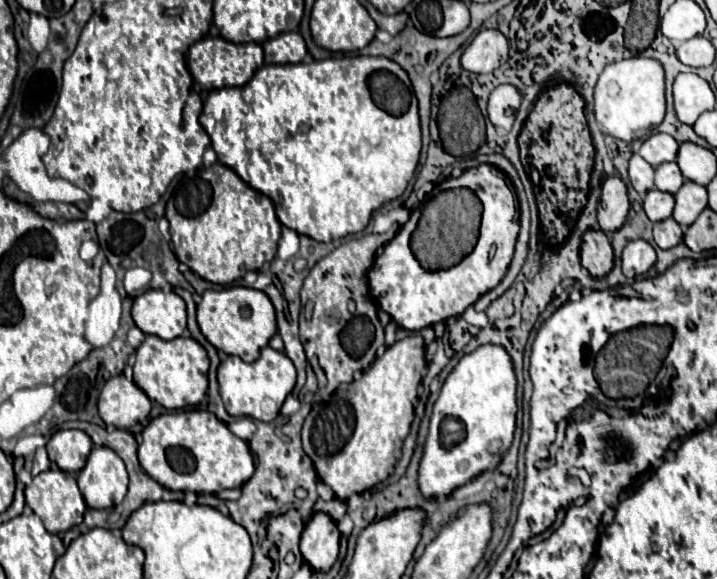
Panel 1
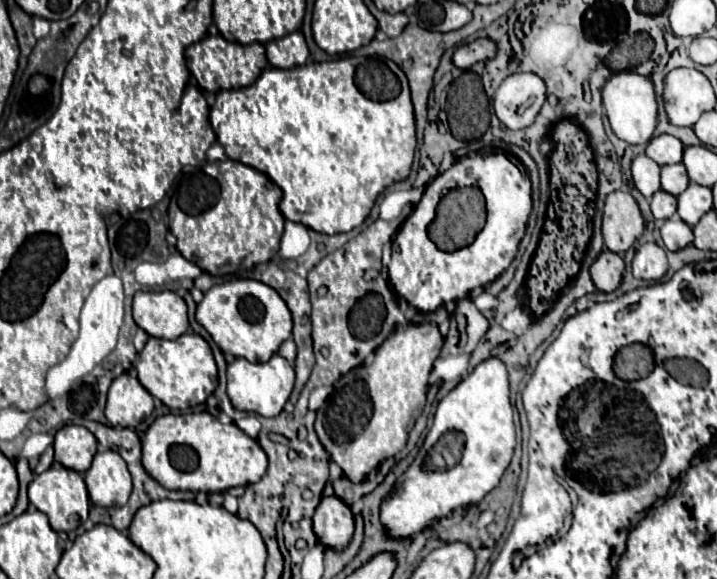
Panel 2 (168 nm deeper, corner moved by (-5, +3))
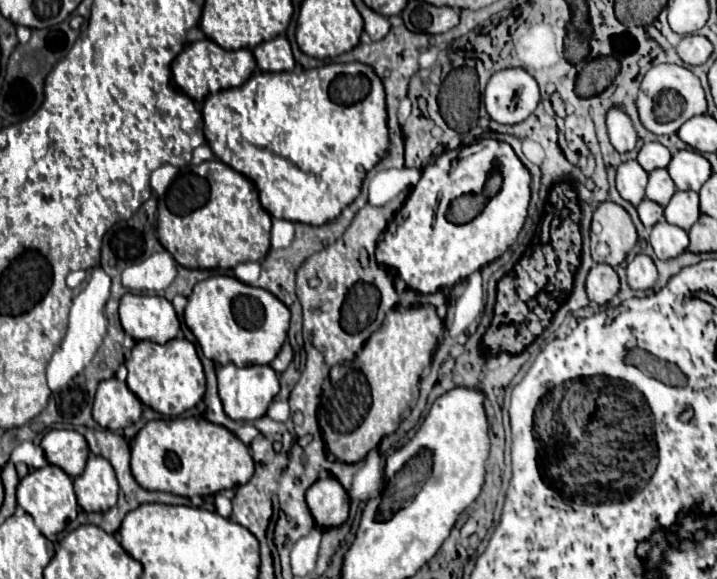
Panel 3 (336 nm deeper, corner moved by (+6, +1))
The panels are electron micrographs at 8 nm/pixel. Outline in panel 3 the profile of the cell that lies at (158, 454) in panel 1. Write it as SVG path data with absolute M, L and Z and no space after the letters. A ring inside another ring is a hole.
M177 417L171 420L152 420L146 423L135 436L131 445L130 469L140 487L148 491L166 491L182 497L208 497L224 489L236 489L238 485L248 483L254 473L254 461L248 445L244 445L232 431L222 425L214 425L206 418Z

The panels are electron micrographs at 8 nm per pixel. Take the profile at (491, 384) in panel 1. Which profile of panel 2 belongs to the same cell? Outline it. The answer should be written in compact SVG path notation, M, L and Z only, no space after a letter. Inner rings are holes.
M489 357L481 361L455 389L451 389L437 405L433 427L419 449L417 459L409 471L399 479L397 489L381 505L381 523L389 529L391 535L413 537L441 517L447 517L453 509L471 505L473 501L483 499L493 487L497 487L503 471L507 469L513 449L517 443L515 423L513 423L513 405L509 401L509 373L501 359ZM445 431L465 433L465 449L461 461L447 471L425 469L427 451ZM497 453L499 459L491 461L491 455Z

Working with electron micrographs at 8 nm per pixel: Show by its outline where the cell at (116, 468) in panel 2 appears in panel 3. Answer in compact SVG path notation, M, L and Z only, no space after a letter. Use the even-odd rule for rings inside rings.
M90 455L84 473L74 479L74 493L84 511L108 511L114 507L118 483L112 465L98 455Z

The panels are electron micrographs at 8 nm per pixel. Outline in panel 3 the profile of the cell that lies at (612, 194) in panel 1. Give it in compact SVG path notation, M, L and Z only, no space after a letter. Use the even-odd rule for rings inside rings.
M606 201L592 215L590 247L596 263L618 267L636 245L636 227L630 215L616 203Z

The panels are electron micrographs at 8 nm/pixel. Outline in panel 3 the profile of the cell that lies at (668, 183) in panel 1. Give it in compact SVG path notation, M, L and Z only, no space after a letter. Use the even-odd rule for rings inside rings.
M656 169L656 171L650 173L648 187L646 187L646 199L666 207L674 193L676 193L676 185L672 183L666 169Z

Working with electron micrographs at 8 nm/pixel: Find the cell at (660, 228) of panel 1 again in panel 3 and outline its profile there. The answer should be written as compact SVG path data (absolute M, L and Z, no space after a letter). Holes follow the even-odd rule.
M660 219L650 231L650 243L658 259L674 259L688 249L688 233L680 227L670 225L666 219Z

